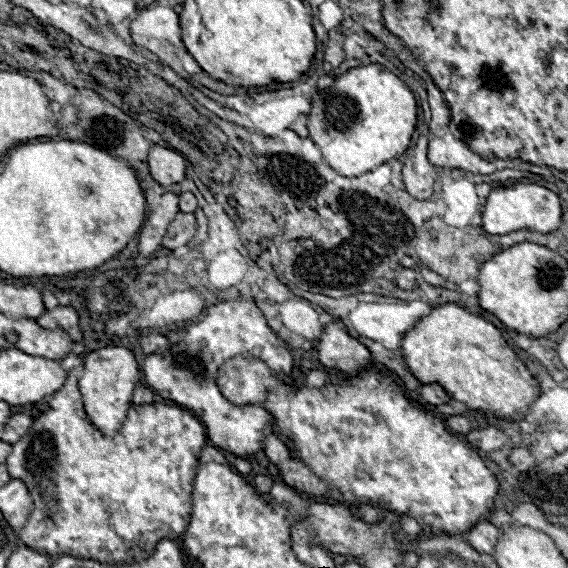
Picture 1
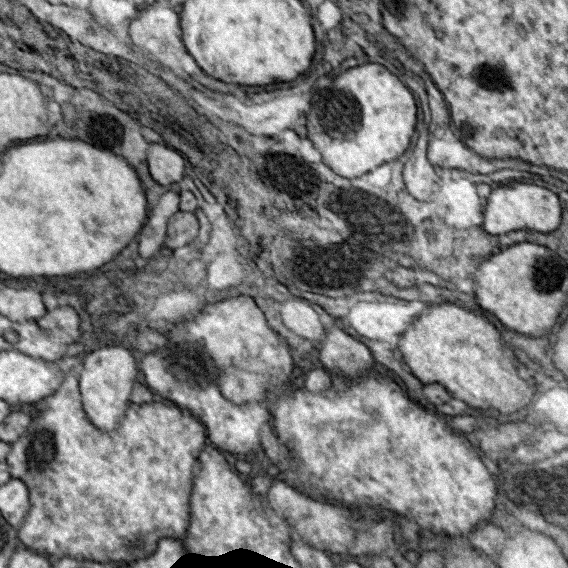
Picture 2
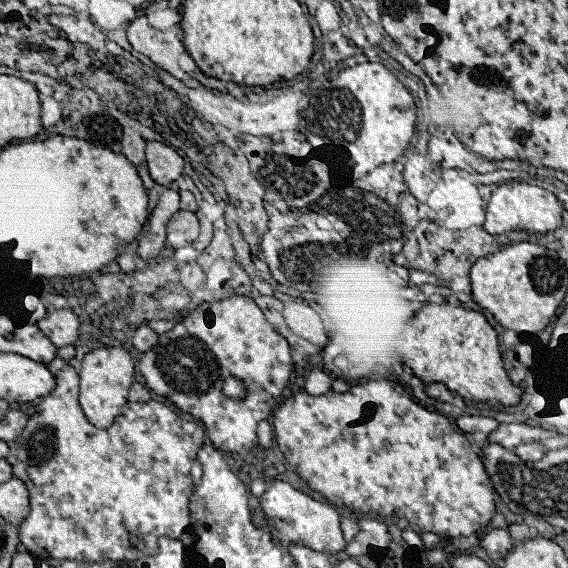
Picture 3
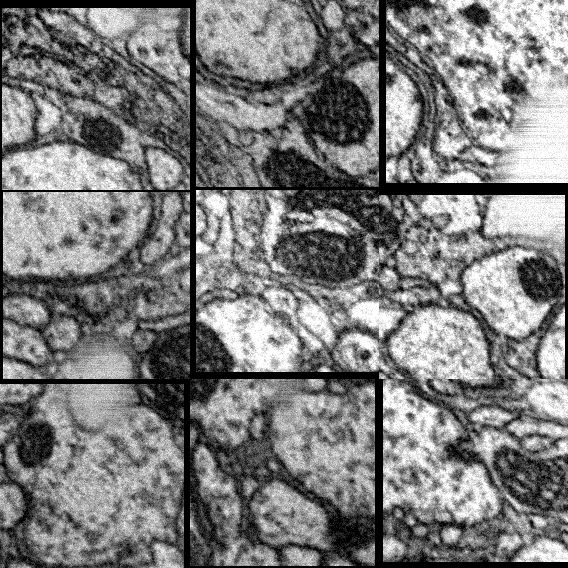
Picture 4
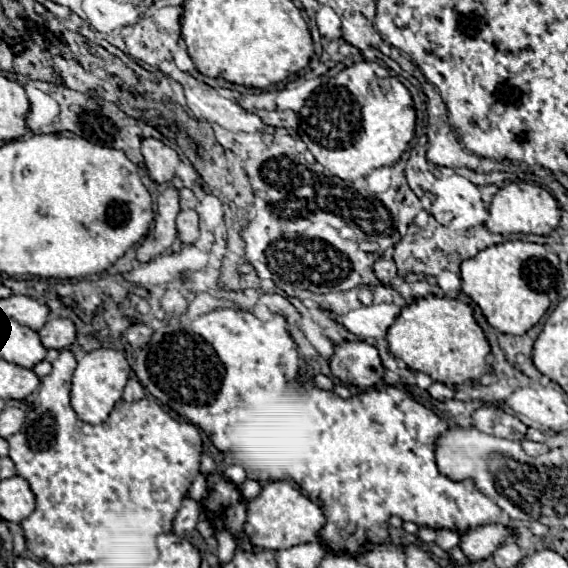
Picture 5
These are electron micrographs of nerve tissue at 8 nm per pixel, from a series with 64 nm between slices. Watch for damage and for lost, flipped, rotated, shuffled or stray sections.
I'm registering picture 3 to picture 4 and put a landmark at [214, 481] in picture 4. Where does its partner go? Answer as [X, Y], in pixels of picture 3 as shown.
[218, 483]

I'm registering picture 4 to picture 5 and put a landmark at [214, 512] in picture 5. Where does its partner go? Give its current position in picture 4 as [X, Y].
[210, 510]

